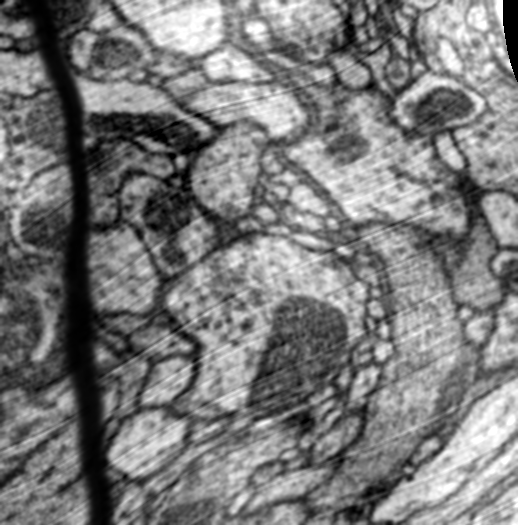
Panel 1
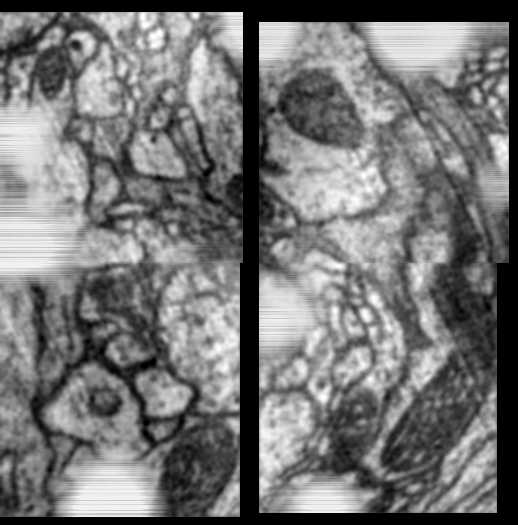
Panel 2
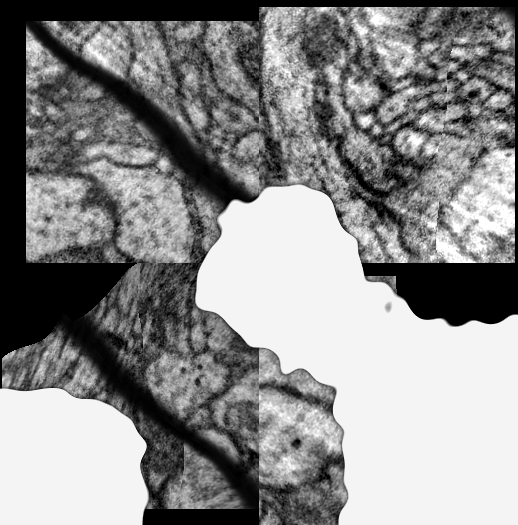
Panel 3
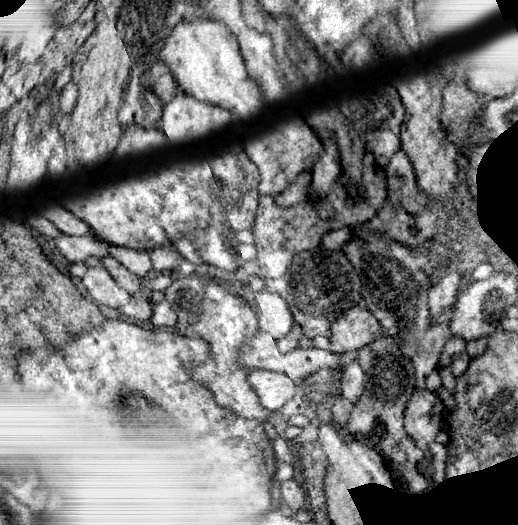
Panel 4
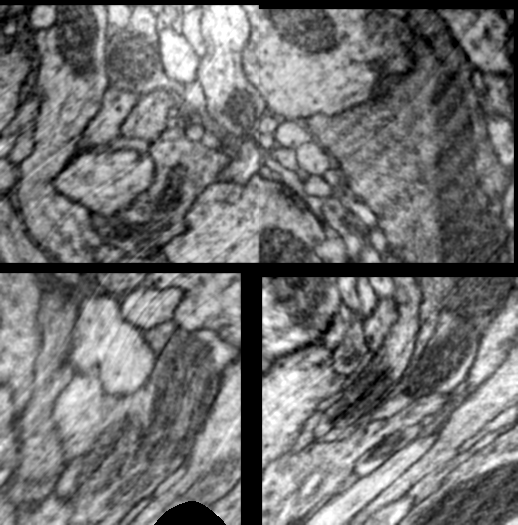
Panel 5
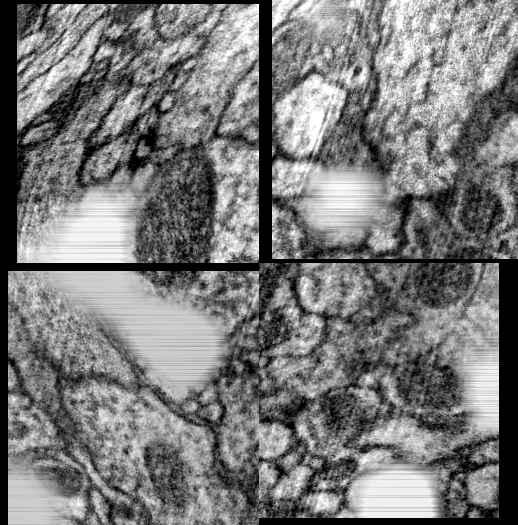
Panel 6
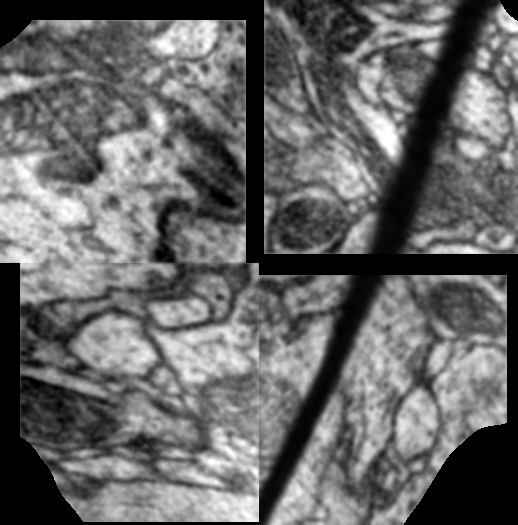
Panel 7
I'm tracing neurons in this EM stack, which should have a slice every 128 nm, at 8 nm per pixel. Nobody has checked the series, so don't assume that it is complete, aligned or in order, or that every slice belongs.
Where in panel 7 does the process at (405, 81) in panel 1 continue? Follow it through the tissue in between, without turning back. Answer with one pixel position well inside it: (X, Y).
(500, 238)

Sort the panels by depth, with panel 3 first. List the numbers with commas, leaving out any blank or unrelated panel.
3, 2, 5, 4, 6, 1, 7

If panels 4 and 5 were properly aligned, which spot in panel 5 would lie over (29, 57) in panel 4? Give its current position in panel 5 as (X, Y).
(327, 465)

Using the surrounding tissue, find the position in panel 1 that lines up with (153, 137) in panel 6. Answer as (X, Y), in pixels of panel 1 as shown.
(310, 421)

